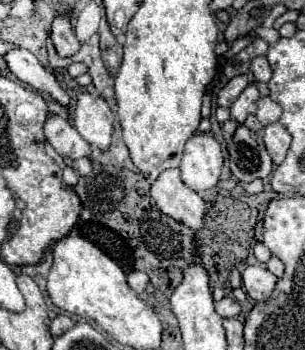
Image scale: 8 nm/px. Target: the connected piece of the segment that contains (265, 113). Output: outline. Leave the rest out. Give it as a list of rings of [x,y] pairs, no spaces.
[[[260,97],[258,101],[258,111],[256,111],[256,117],[262,125],[270,125],[270,123],[276,123],[282,115],[282,107],[272,101],[270,97]]]

